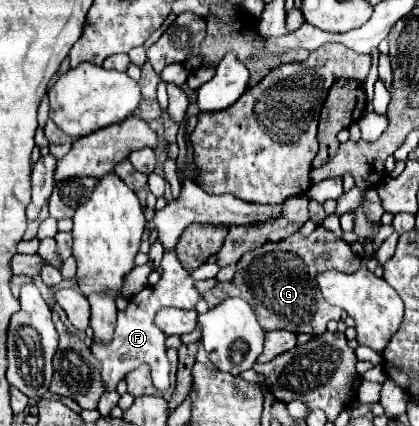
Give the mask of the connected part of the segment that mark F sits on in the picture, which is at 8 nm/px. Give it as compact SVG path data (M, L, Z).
M174 249L164 251L162 265L164 269L160 281L154 287L146 287L140 293L136 293L128 307L118 313L118 325L114 331L114 337L110 343L92 343L92 353L100 363L100 375L106 391L116 391L118 381L122 381L132 369L140 367L142 363L148 363L152 369L154 387L160 391L170 389L170 363L166 359L166 347L164 347L164 331L154 323L154 317L164 307L176 307L176 309L194 309L200 295L194 291L194 281L190 279L188 271L182 267L178 255Z

